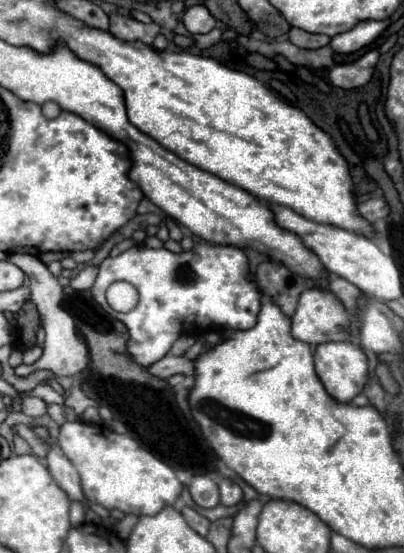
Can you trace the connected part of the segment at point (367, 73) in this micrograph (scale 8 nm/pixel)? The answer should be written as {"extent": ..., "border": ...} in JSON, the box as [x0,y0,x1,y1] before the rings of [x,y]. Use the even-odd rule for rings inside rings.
{"extent":[326,49,380,89],"border":[[[372,49],[372,51],[368,51],[364,57],[360,57],[354,63],[336,65],[336,67],[326,69],[326,75],[328,75],[332,85],[342,87],[342,89],[364,87],[372,77],[372,71],[374,71],[374,65],[378,61],[378,55],[380,55],[378,49]]]}

